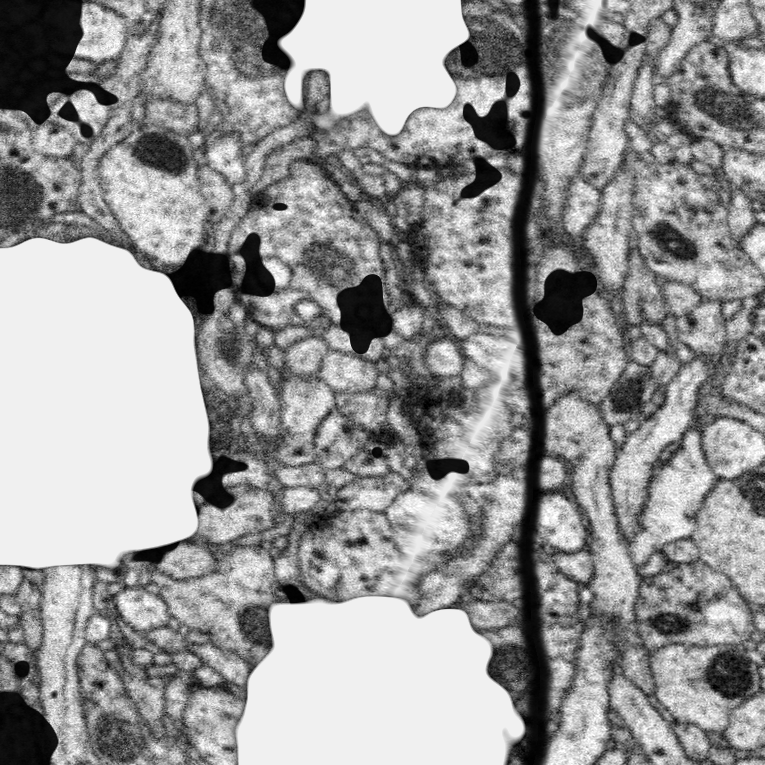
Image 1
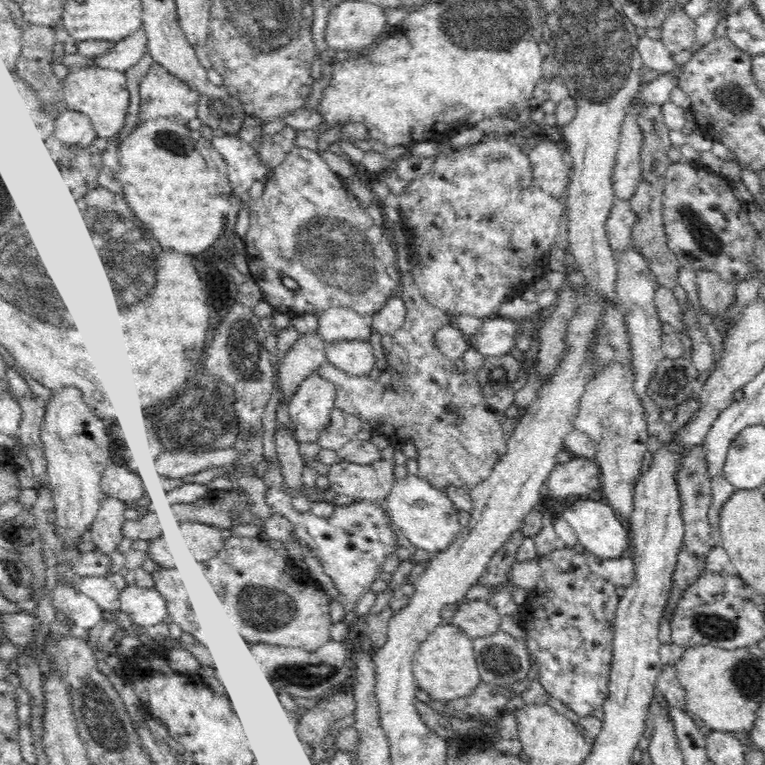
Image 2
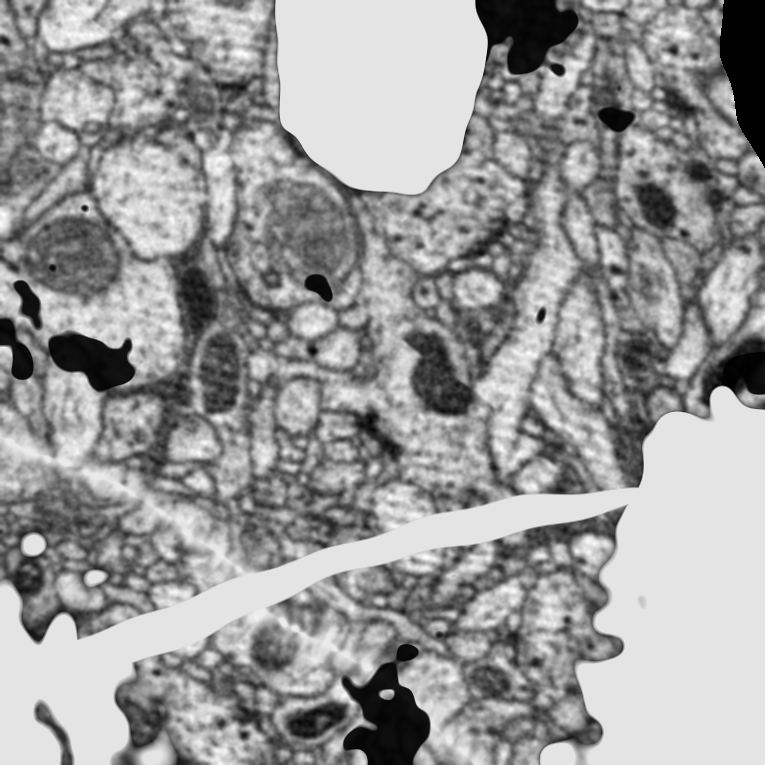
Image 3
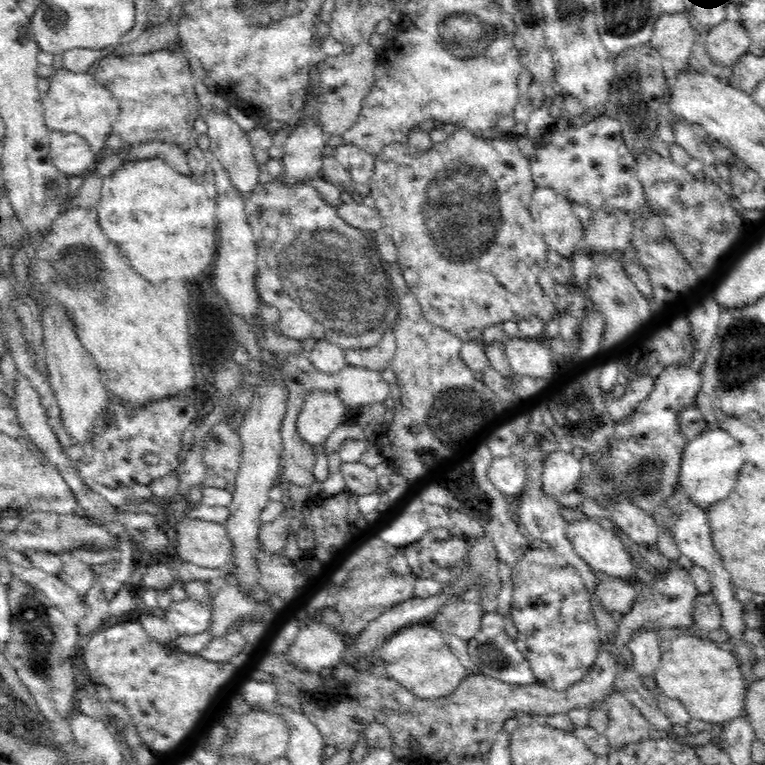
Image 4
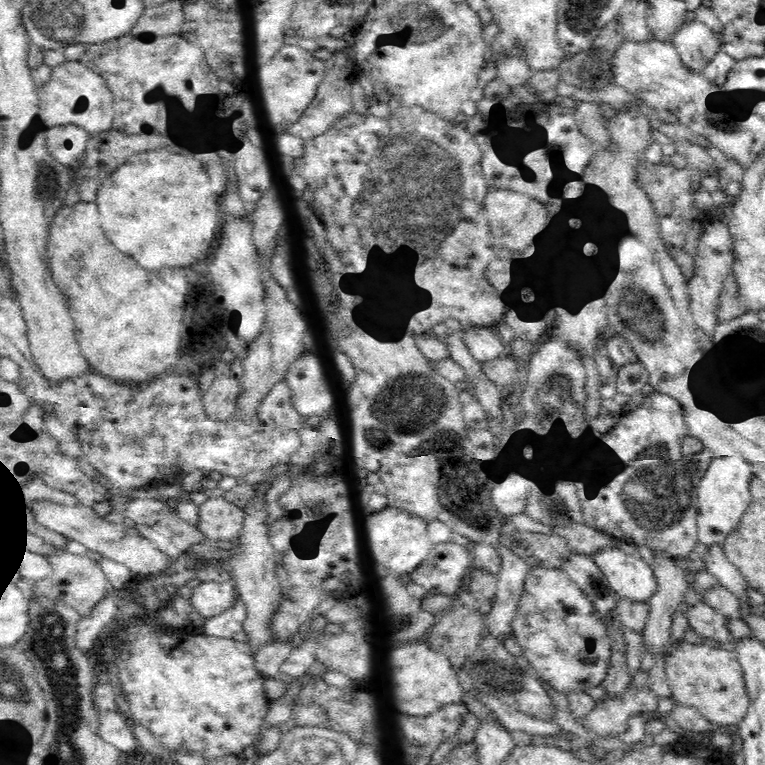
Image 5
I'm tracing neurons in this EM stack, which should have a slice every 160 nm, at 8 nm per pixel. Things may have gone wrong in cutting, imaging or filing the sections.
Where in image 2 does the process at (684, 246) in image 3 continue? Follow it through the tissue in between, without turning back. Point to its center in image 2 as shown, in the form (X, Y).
(716, 296)

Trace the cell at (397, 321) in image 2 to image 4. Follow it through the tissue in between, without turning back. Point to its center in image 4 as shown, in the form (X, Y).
(377, 359)

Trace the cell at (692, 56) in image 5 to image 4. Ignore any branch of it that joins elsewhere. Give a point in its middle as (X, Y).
(728, 40)

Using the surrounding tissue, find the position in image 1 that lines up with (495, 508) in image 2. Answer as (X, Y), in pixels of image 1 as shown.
(503, 508)

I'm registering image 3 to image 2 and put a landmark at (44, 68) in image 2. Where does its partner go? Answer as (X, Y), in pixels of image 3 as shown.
(24, 77)

